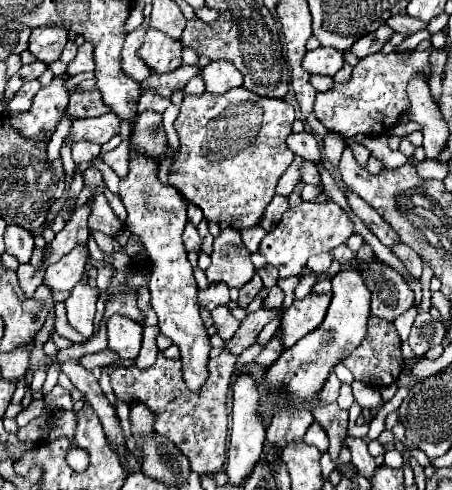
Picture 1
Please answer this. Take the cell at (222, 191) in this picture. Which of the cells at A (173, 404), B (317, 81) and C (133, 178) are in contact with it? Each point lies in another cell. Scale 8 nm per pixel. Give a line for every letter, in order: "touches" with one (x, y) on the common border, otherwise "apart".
A: apart
B: apart
C: touches (178, 192)

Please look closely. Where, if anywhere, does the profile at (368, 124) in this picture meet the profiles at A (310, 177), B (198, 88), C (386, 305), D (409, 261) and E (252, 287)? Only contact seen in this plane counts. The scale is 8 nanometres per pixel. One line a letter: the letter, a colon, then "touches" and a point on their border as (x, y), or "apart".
A: apart
B: apart
C: apart
D: apart
E: apart

